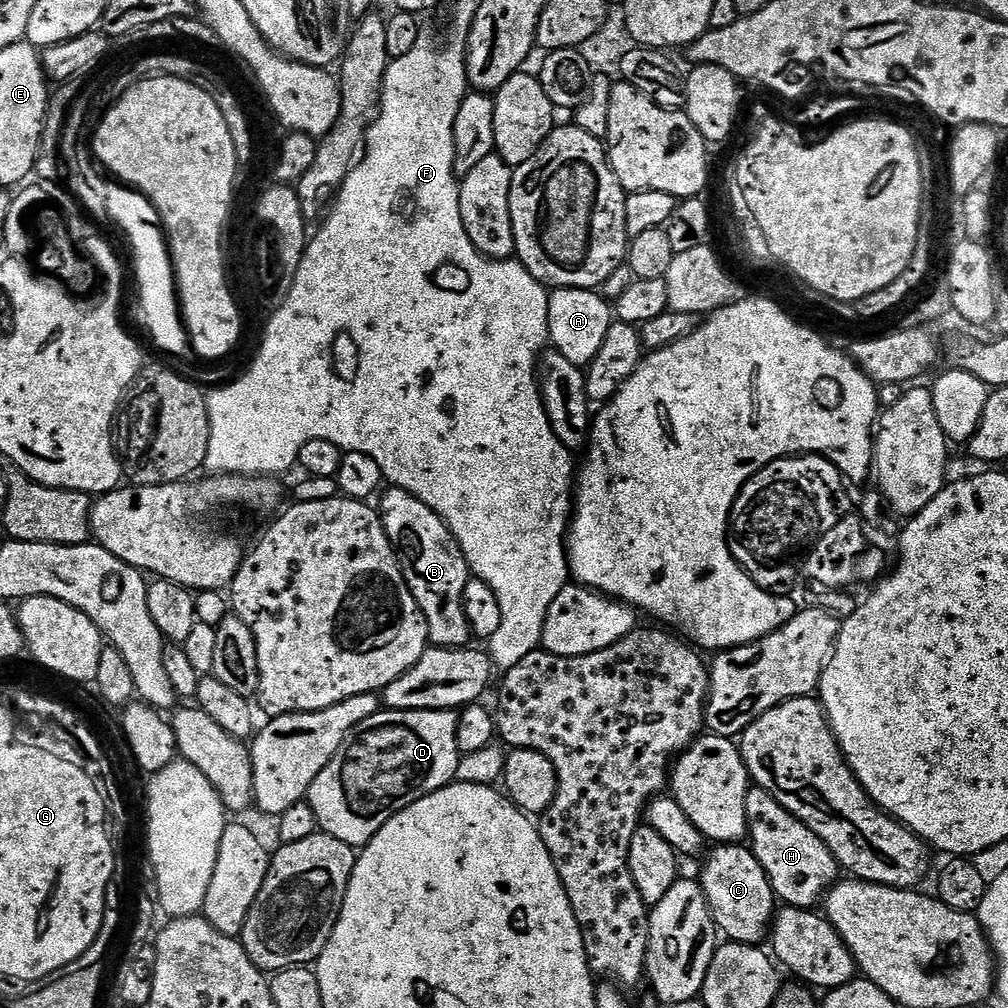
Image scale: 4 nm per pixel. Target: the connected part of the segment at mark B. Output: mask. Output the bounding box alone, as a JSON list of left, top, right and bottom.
[378,487,473,648]

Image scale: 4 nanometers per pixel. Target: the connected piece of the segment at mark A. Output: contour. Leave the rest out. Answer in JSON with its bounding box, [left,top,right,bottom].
[548,288,614,369]

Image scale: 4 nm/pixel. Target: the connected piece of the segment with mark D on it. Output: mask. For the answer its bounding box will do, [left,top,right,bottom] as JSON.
[306,710,462,850]

